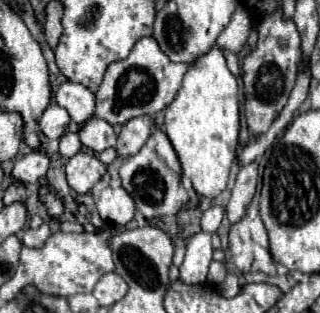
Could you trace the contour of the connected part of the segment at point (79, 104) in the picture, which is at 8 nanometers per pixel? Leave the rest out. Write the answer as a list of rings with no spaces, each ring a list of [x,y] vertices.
[[[69,80],[57,88],[55,102],[61,108],[65,108],[69,112],[71,120],[75,120],[77,124],[89,120],[93,116],[93,110],[95,110],[93,92],[89,88],[85,88],[83,84],[75,84]]]

